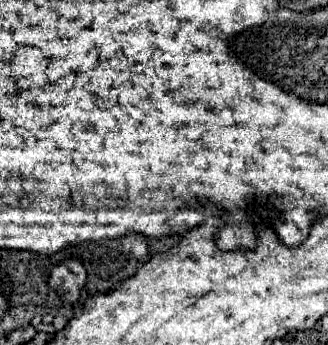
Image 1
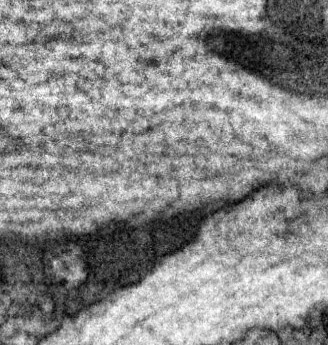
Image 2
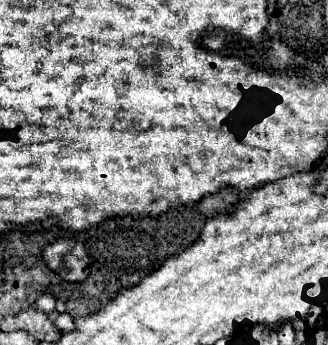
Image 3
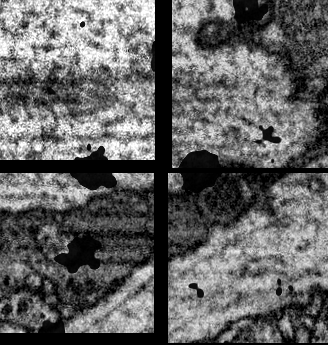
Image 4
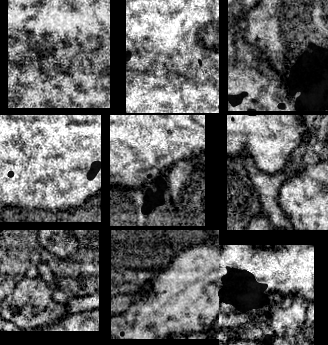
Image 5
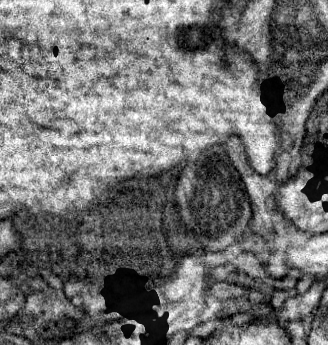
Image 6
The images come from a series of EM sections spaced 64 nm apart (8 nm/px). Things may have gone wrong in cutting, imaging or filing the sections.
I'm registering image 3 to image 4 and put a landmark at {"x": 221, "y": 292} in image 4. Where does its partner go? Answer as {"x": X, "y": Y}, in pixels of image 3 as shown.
{"x": 218, "y": 295}

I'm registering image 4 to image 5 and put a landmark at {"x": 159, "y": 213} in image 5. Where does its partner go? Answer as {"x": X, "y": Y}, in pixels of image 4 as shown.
{"x": 176, "y": 215}

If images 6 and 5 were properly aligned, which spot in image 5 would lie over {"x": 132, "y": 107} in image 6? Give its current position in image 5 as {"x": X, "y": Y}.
{"x": 148, "y": 105}

